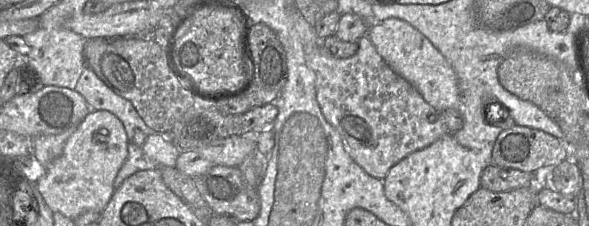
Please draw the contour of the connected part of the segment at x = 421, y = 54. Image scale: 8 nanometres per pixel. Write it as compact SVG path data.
M388 18L369 27L367 37L392 70L410 82L437 111L457 108L459 102L458 77L442 53L410 23Z

